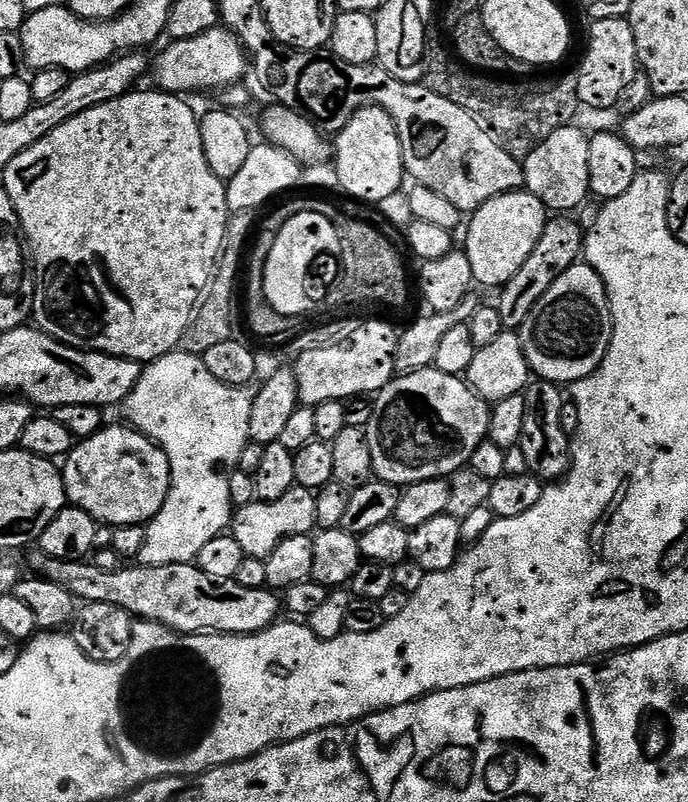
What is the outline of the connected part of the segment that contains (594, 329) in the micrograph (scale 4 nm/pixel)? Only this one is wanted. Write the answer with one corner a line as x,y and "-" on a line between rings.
587,262
570,266
570,270
566,270
566,274
562,274
562,278
558,278
558,282
554,282
542,298
538,298
538,306
530,310
526,322
518,329
518,335
533,377
549,380
552,384
571,386
594,374
606,358
612,341
612,307
608,304
608,291
600,275

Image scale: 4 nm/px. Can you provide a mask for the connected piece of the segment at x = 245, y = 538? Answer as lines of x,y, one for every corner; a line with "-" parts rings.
297,486
286,490
286,494
282,494
282,498
274,502
256,499
250,506
236,508
230,525
230,534
238,542
238,546
242,546
245,556
265,561
270,554
274,554
278,542
291,536
315,533
317,518
316,492
310,488

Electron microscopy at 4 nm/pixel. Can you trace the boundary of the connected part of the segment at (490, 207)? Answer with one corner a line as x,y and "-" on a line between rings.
526,190
507,192
498,198
490,198
477,212
471,213
468,237
462,250
470,258
472,279
484,288
503,289
504,285
522,270
522,262
530,258
542,230
548,225
550,213
544,204

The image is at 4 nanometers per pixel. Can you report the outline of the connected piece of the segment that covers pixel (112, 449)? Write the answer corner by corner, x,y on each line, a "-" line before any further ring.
131,426
123,427
101,428
98,434
79,441
73,447
72,453
65,456
62,461
62,475
68,504
86,510
86,514
96,519
97,525
108,525
112,528
135,524
147,525
149,520
156,517
158,510
162,510
168,492
172,488
172,471
168,455
156,445
156,441
143,436
138,429

